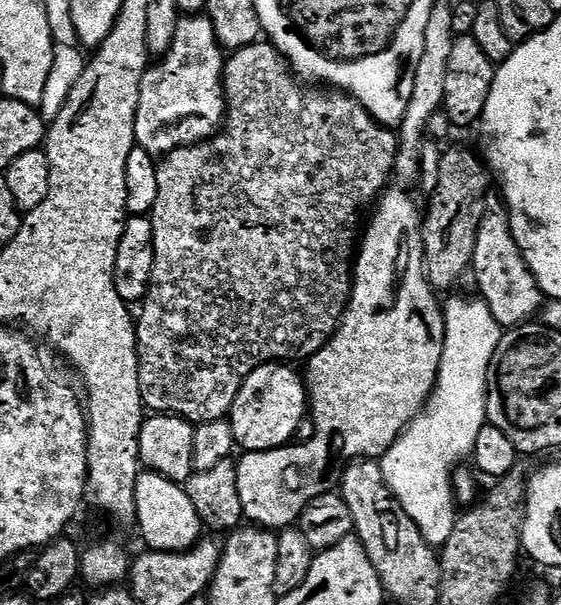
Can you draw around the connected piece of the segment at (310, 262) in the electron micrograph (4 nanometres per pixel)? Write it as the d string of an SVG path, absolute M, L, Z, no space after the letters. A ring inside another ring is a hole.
M258 40L234 51L223 63L223 97L227 99L227 113L219 133L196 146L183 146L158 163L155 172L157 200L149 215L153 224L153 276L147 296L141 303L143 311L137 314L135 328L139 348L139 387L143 405L150 413L175 414L196 425L224 419L230 413L243 382L257 367L266 362L287 364L295 360L291 358L311 358L335 335L343 313L347 311L359 217L367 205L370 207L388 189L390 182L387 181L392 181L395 172L399 141L394 129L376 122L354 98L341 92L322 94L319 90L298 86L291 79L283 57L267 40Z

